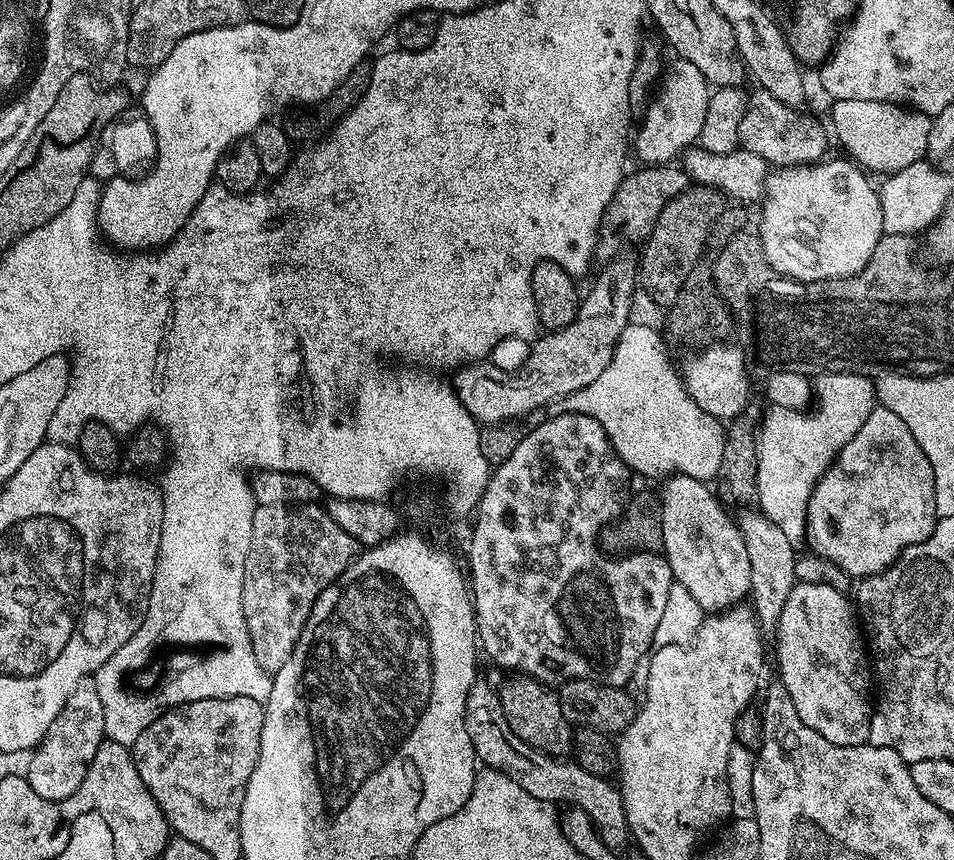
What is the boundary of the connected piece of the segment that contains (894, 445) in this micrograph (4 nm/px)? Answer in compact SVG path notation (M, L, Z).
M877 406L870 418L858 426L858 434L842 446L836 461L814 486L804 535L807 547L812 547L809 549L815 555L828 559L851 578L863 578L889 568L905 548L926 542L936 528L937 519L934 470L930 458L922 454L922 446L918 446L914 434L910 434L906 422L902 422L894 410Z

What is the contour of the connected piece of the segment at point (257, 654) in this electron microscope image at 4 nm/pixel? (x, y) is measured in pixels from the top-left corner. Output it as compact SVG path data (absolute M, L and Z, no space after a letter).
M319 503L315 504L256 504L252 509L250 550L246 554L244 581L242 582L242 610L246 628L250 630L250 642L254 646L254 658L265 672L275 674L290 658L302 630L312 613L314 602L341 576L358 555L358 545Z

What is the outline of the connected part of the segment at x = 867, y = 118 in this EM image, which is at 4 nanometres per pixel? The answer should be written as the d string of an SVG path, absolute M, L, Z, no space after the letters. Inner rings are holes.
M832 100L832 128L847 155L869 173L889 174L925 159L932 117L902 104L866 102L865 100Z

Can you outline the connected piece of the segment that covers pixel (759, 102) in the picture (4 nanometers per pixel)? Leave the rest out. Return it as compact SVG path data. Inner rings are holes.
M763 90L747 97L740 123L739 147L758 154L769 166L814 164L825 159L829 133L812 116L803 116L803 111L786 106Z

